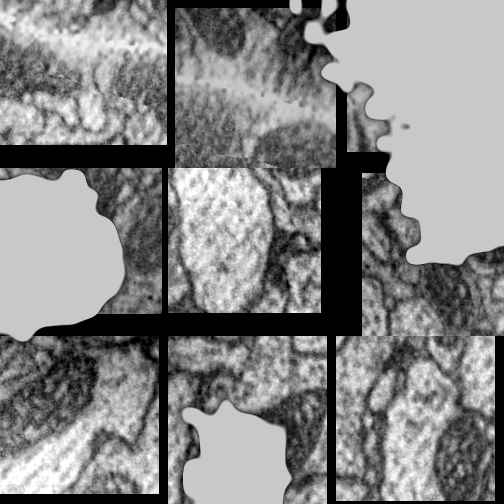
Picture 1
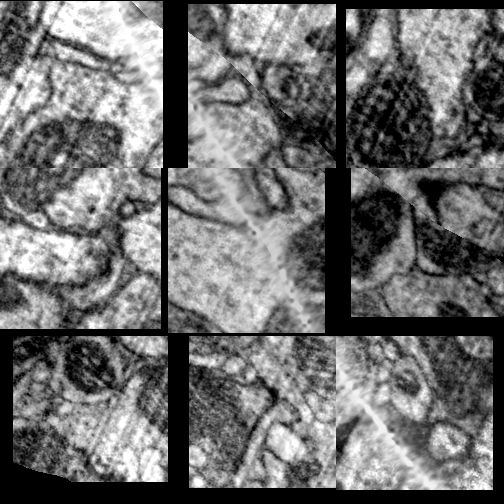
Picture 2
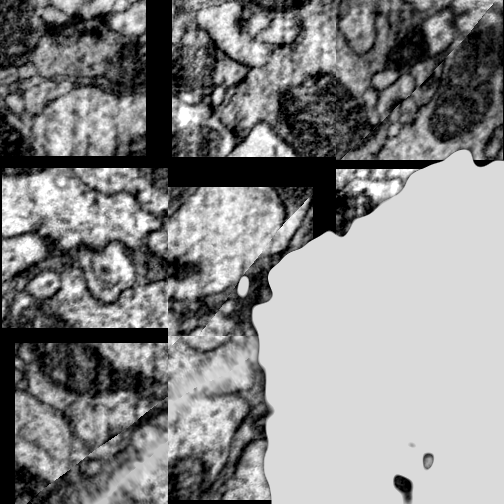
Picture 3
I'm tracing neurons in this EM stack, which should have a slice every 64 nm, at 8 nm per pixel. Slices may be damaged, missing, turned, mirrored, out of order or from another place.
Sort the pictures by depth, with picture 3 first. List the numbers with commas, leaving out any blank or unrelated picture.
3, 1, 2

